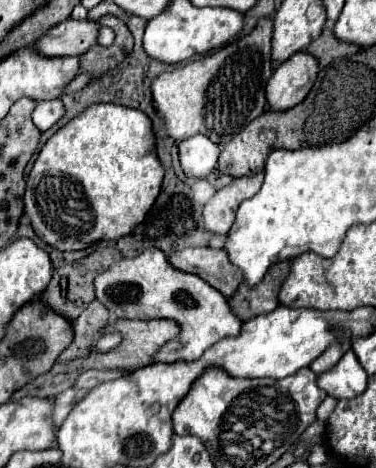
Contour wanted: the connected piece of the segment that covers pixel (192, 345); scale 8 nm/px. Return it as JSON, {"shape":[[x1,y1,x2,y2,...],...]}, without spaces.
{"shape":[[145,249,141,255,133,259,121,259,119,263,113,263,109,269,99,273,95,277,95,297,101,301,111,313,115,313,119,319,173,319,181,325,181,335,167,343,157,355,157,361,163,363,177,363,177,361,195,361,203,355,203,351,209,349,209,345,215,345,217,341,225,337,235,337,239,335,241,321,233,315,233,311,227,305,227,299,223,293,213,289,209,283,205,283,201,277,177,271,169,265,167,257,159,249]]}

